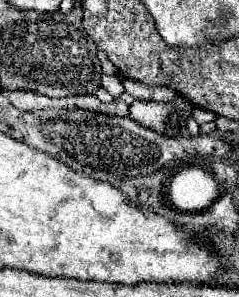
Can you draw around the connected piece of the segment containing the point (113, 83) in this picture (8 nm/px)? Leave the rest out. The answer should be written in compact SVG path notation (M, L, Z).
M113 74L113 76L103 76L101 78L101 86L113 96L113 98L119 98L123 94L123 78Z

